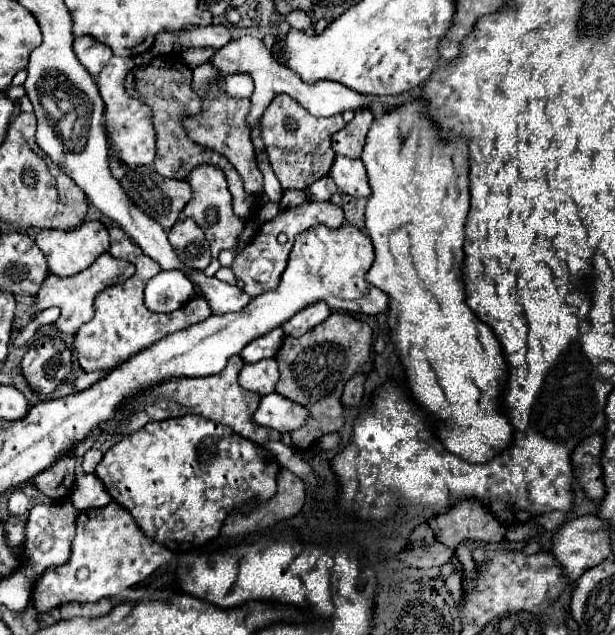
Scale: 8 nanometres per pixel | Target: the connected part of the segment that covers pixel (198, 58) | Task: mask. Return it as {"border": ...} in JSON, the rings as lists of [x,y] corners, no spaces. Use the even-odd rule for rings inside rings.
{"border":[[[189,48],[189,50],[185,50],[185,52],[181,54],[181,58],[183,58],[191,68],[195,68],[195,66],[201,66],[203,62],[209,62],[215,52],[217,52],[215,48]]]}

